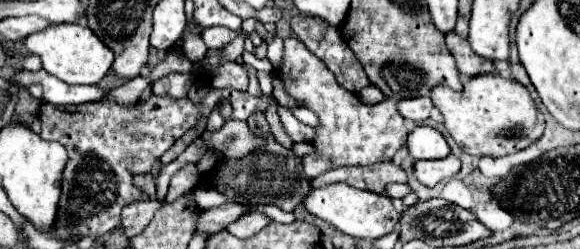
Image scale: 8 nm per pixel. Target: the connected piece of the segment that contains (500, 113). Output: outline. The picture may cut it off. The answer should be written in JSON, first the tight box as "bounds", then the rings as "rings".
{"bounds":[430,75,544,157],"rings":[[[478,75],[464,83],[464,91],[434,87],[430,93],[434,105],[444,115],[444,125],[458,147],[468,155],[502,157],[532,145],[544,131],[544,117],[532,101],[528,89],[518,81],[500,75]]]}

